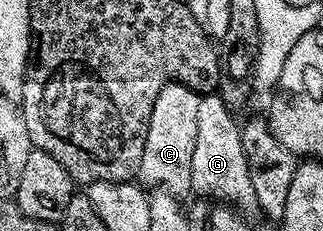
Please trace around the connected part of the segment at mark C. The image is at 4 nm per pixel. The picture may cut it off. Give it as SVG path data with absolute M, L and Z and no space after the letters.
M179 81L161 87L153 115L149 115L149 131L145 135L145 151L141 155L138 180L144 186L155 185L160 190L182 195L190 194L193 171L193 147L197 147L197 103L200 94Z

